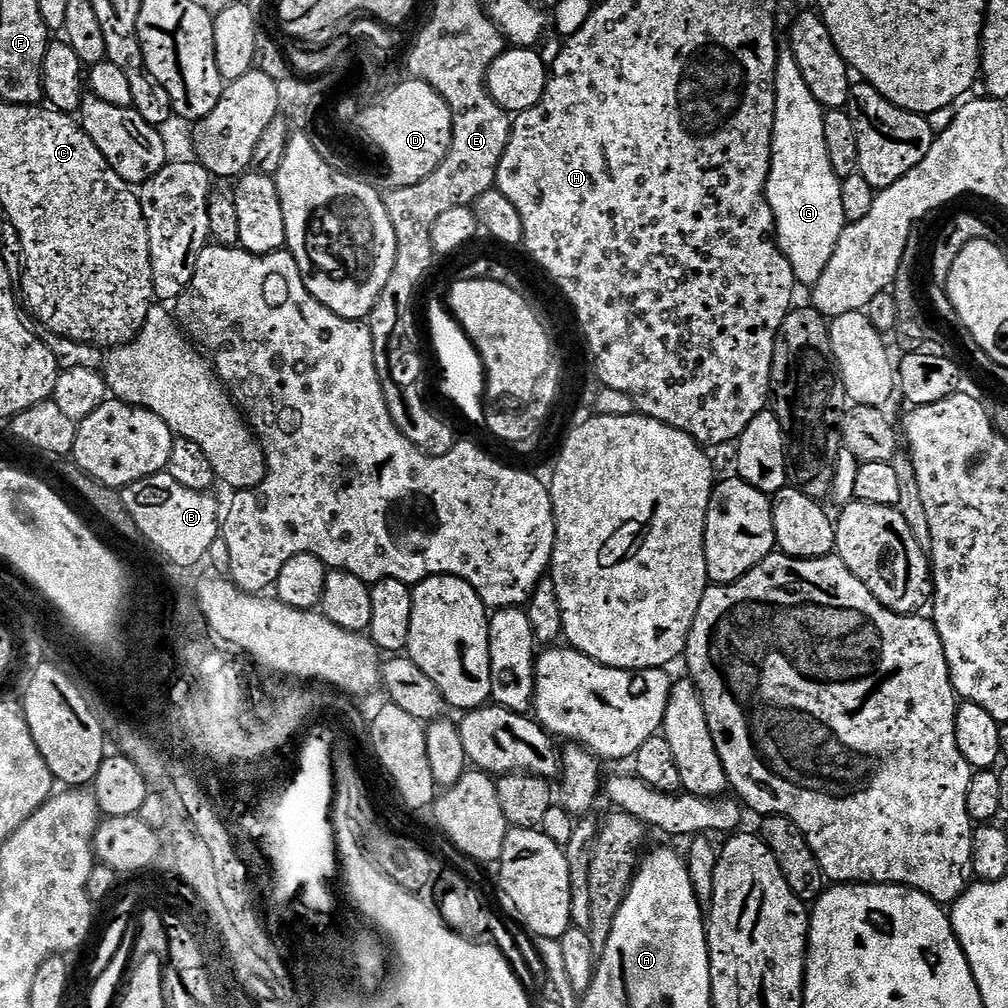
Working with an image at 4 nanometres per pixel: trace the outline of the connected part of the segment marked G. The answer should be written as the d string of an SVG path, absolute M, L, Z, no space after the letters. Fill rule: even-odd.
M784 50L777 55L775 85L776 121L772 131L772 165L768 170L764 194L772 211L774 236L781 252L790 262L797 281L801 285L811 286L822 276L822 270L826 270L838 246L838 238L842 238L846 227L840 189L842 180L834 174L834 166L830 166L830 154L826 150L825 109L820 107L814 94L810 94L810 86L806 86L806 78L802 78L802 70L798 70L798 62L792 57L791 51Z

